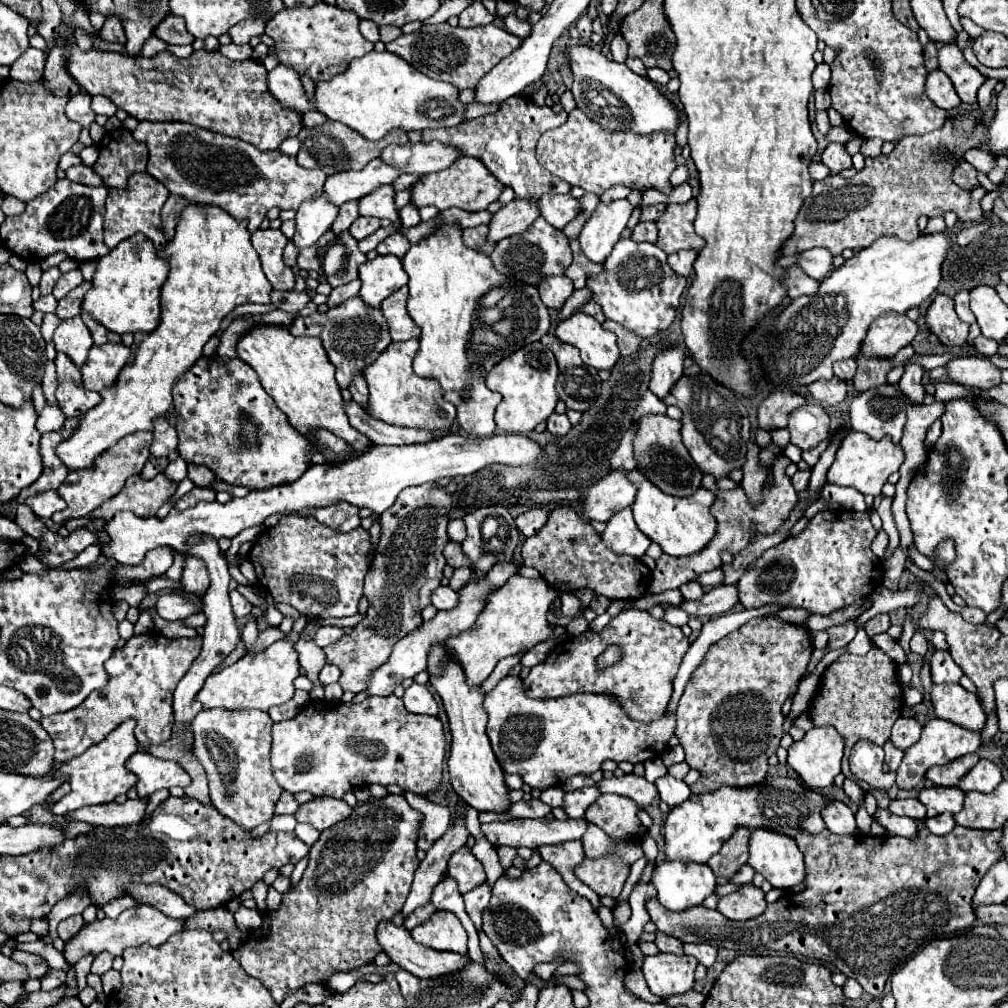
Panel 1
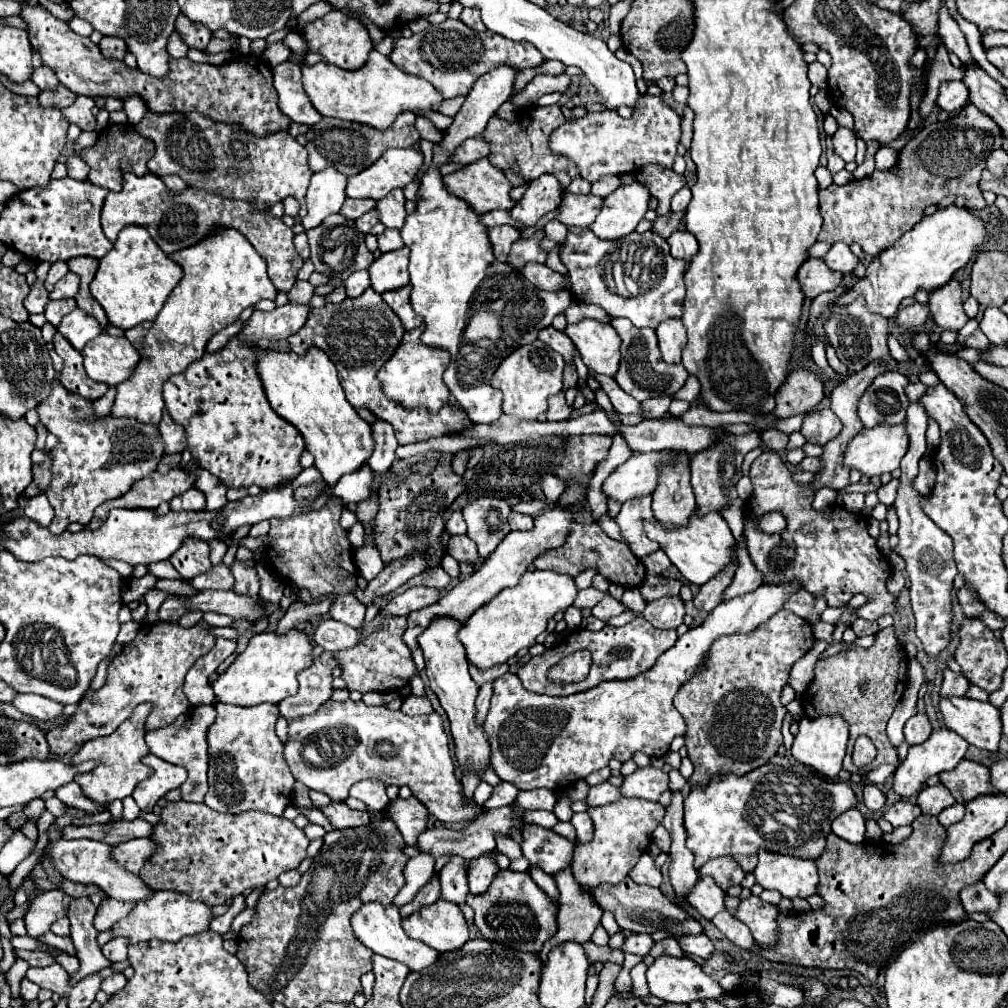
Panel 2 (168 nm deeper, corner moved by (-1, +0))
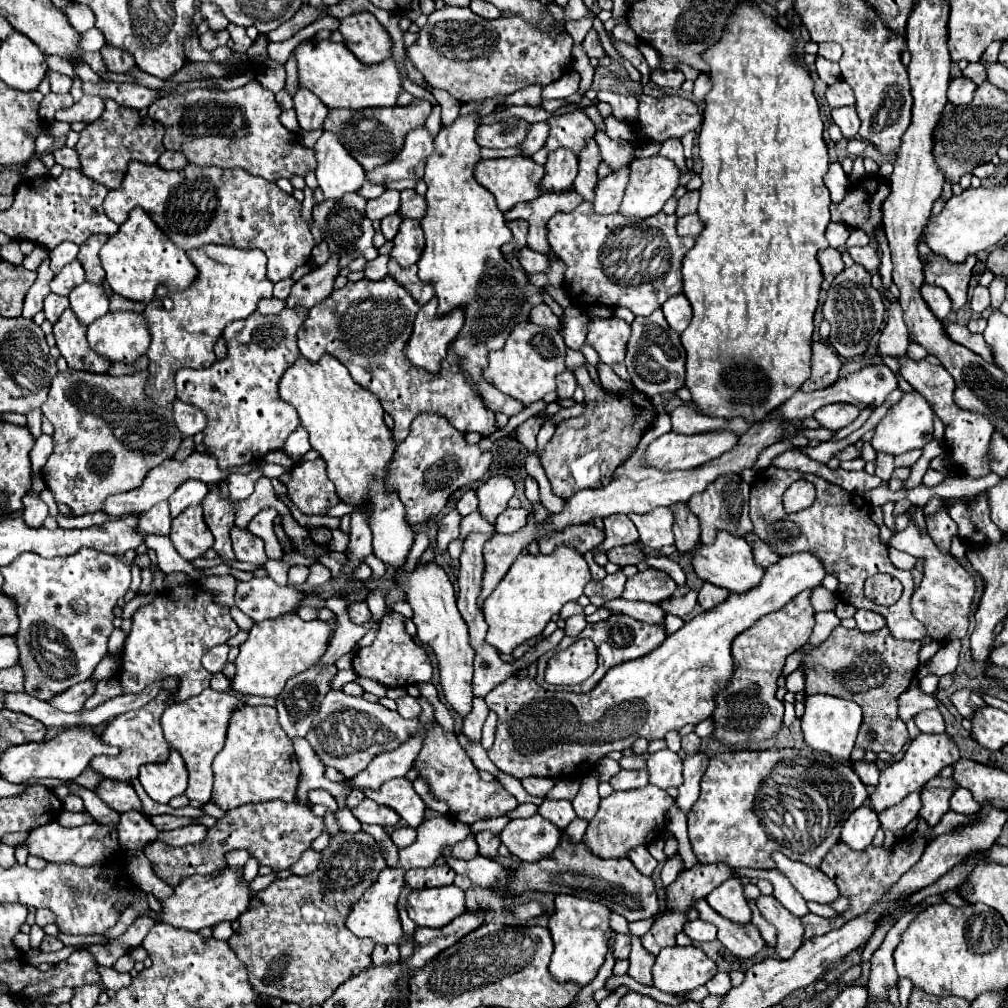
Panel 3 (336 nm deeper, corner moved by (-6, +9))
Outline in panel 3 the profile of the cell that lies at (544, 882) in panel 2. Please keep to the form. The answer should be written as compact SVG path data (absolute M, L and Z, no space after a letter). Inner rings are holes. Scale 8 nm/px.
M571 895L555 897L555 915L549 919L549 931L555 943L549 971L555 981L585 987L595 979L607 953L607 937L611 933L609 913L611 911L601 903L591 903Z

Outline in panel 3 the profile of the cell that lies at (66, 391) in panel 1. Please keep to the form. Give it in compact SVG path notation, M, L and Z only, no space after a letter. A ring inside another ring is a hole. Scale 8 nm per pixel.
M65 309L59 321L53 325L57 347L61 355L67 359L69 369L89 371L89 373L107 373L111 363L89 349L85 333L87 329L77 321L71 309Z

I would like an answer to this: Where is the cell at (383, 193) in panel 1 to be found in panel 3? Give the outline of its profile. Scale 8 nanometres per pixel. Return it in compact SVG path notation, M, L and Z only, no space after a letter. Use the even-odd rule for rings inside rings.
M415 189L401 191L401 207L397 211L405 219L421 219L425 213L425 197L417 195Z

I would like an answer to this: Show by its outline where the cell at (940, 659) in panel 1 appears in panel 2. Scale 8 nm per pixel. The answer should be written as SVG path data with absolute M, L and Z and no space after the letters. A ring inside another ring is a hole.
M944 670L944 682L942 682L942 690L940 696L942 698L952 698L952 696L966 696L968 692L968 678L952 672L952 670Z

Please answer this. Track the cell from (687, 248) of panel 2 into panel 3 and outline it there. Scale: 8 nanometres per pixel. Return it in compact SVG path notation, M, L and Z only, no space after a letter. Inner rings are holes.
M693 213L693 215L687 215L687 217L677 219L677 235L697 239L701 231L703 231L703 223L699 221L699 217L697 217L695 213Z

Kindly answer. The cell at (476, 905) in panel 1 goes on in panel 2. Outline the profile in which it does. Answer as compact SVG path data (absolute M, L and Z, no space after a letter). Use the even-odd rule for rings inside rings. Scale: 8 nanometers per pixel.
M480 856L470 860L468 864L468 886L472 894L482 894L484 890L488 890L492 878L498 872L498 864L494 858L488 856Z

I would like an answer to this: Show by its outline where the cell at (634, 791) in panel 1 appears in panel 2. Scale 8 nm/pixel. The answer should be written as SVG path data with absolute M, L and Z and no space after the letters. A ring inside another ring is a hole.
M638 768L634 774L624 778L624 784L620 786L622 796L636 796L644 800L658 800L662 792L668 790L668 774L654 768Z

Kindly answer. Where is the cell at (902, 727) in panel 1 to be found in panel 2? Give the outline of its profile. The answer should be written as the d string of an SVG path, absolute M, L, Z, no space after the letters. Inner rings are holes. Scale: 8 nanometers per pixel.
M926 714L912 716L904 726L904 736L908 744L922 744L932 734L932 724Z

